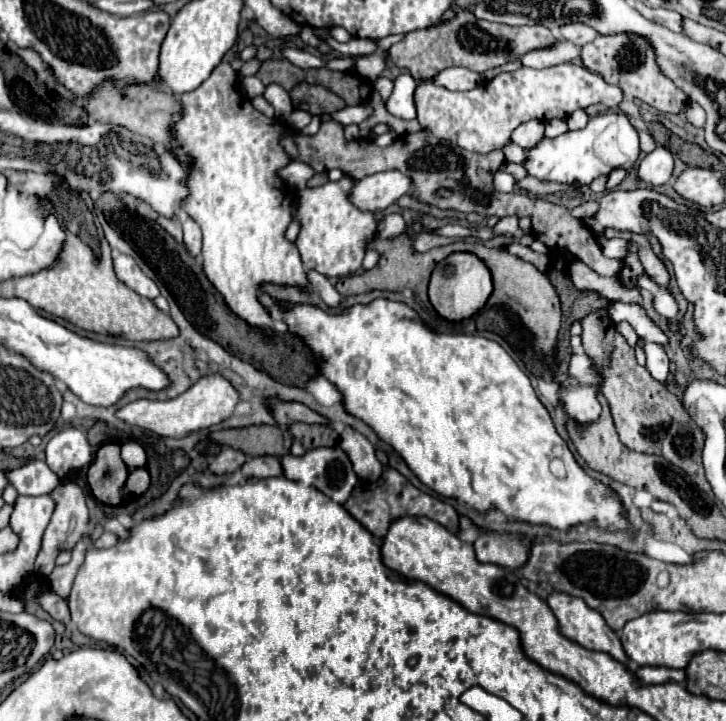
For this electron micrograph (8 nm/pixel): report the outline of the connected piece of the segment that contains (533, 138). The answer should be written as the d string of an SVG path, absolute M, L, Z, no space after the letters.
M530 120L530 122L520 124L512 134L512 142L522 148L536 146L542 138L544 138L544 124L538 120Z

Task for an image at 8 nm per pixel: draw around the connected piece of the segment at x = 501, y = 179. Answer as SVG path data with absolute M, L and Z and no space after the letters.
M497 172L494 175L493 184L496 186L496 190L500 190L500 192L512 192L516 180L514 180L514 176L508 173Z

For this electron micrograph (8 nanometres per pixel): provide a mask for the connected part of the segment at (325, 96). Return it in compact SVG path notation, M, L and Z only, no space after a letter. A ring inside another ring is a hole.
M300 82L290 90L292 106L294 110L304 110L310 116L320 116L320 114L334 114L338 110L344 110L346 104L342 98L338 98L334 92L330 92L324 86L318 84L308 84Z

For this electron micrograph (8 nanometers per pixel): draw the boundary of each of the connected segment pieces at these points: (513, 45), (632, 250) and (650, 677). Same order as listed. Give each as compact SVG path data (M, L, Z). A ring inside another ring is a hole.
M456 10L454 20L426 30L408 32L390 48L390 60L396 66L406 68L414 80L430 80L450 66L464 66L482 74L506 62L520 60L530 50L550 48L554 44L556 36L546 26L502 26L488 20L478 20L470 10Z
M628 240L628 254L622 258L624 266L622 266L622 274L618 274L618 280L626 286L626 288L638 288L638 278L642 274L646 274L640 256L638 256L640 246L634 240Z
M644 666L636 670L636 676L646 682L646 684L662 684L662 682L686 682L686 672L684 670L674 670L674 668L652 668Z

